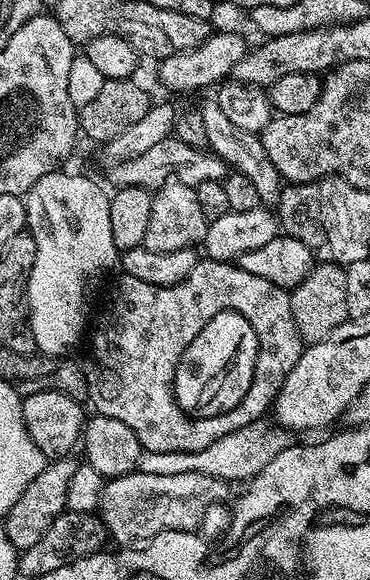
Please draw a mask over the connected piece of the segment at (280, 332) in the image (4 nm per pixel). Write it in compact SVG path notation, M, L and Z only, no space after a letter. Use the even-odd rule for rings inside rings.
M212 259L198 260L195 271L183 283L171 287L155 287L151 283L143 283L143 279L135 279L131 275L121 273L109 293L109 306L93 333L93 366L86 368L89 384L89 401L96 412L103 417L119 419L119 423L127 423L131 431L141 443L146 453L194 453L203 451L203 447L211 447L215 439L223 439L223 435L231 435L231 431L239 431L248 425L258 424L265 412L274 408L279 391L295 363L299 363L303 342L295 327L295 319L291 311L289 293L280 289L275 283L253 275L251 271L243 271L240 264ZM225 310L234 310L251 319L258 333L261 350L257 353L257 366L251 387L247 395L231 411L216 413L210 417L190 415L181 409L174 393L176 367L191 343L191 339L199 334L205 324Z

